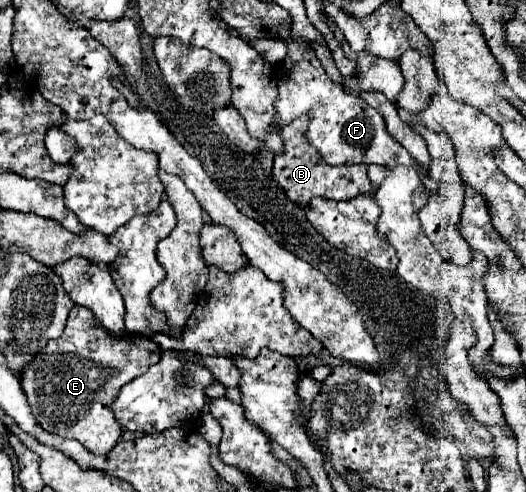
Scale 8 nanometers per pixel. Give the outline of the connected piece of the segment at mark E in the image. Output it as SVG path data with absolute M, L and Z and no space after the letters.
M74 306L62 336L50 340L26 366L20 384L36 422L44 430L62 438L80 440L94 454L106 454L122 436L122 426L112 410L120 388L142 376L148 366L156 364L162 348L158 348L152 338L140 334L128 334L122 340L112 338L108 332L92 328L92 316L94 314L88 308Z

